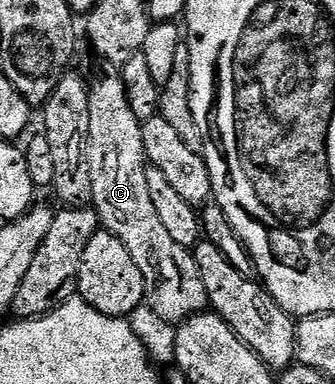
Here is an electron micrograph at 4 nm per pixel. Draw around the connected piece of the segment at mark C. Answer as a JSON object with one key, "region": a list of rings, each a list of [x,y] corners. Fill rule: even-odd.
{"region":[[[118,74],[101,80],[89,90],[87,160],[93,177],[93,210],[99,214],[102,230],[119,238],[121,245],[129,249],[133,265],[141,271],[145,307],[161,322],[172,325],[204,314],[209,304],[205,281],[201,281],[195,256],[169,237],[149,198],[149,164],[143,151],[143,123],[130,109],[129,97],[125,97],[125,85]]]}

